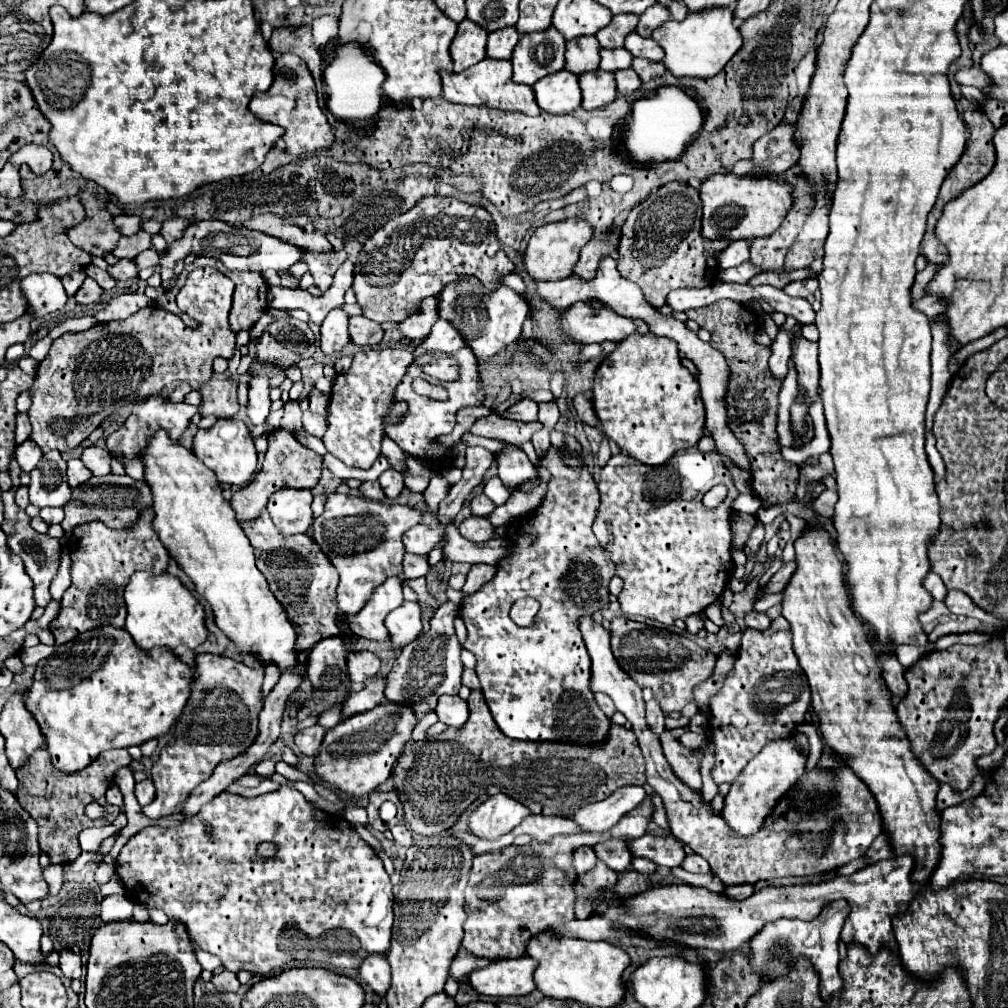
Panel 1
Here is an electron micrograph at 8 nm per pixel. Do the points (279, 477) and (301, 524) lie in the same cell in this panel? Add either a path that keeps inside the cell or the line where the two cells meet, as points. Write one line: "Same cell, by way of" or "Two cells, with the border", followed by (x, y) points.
Two cells, with the border (267, 510), (267, 504), (270, 500), (270, 497), (280, 489), (285, 489), (286, 487), (296, 489), (311, 489)

